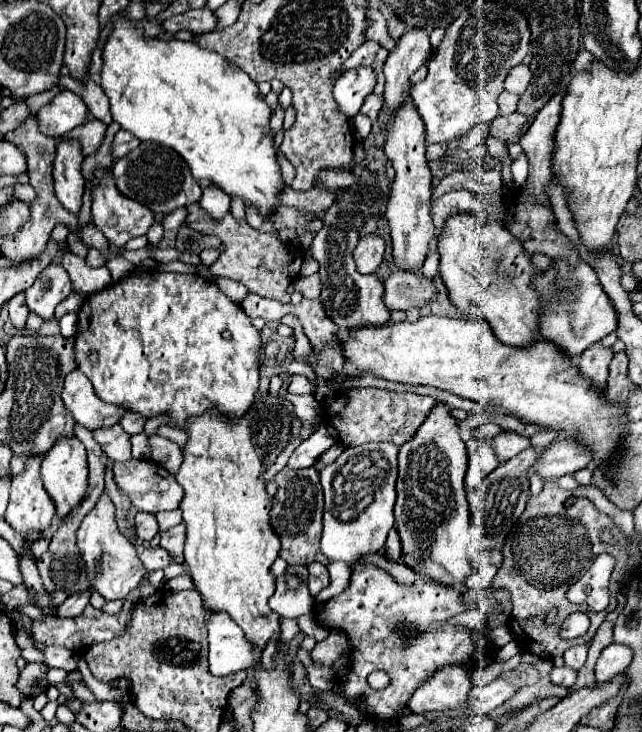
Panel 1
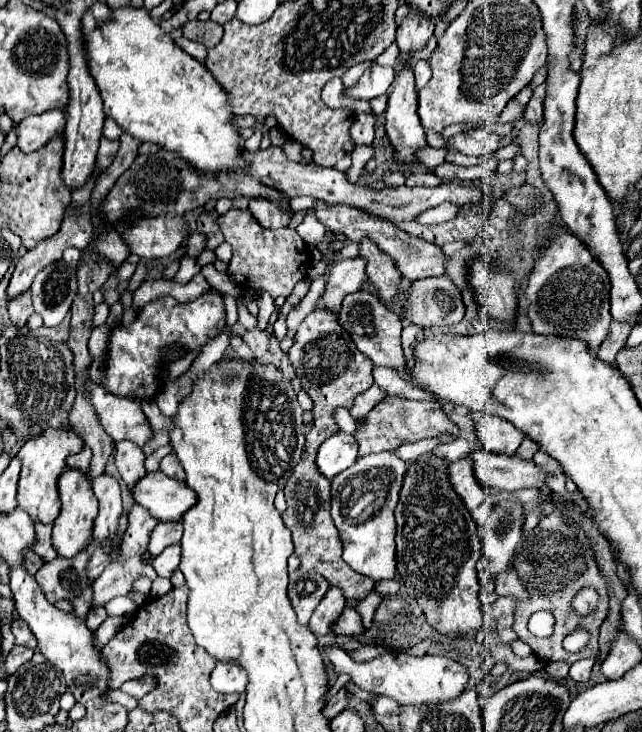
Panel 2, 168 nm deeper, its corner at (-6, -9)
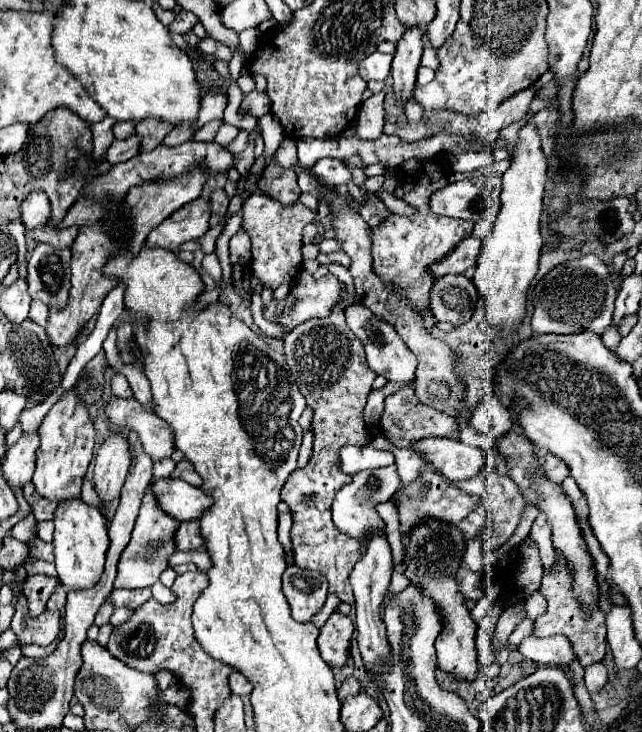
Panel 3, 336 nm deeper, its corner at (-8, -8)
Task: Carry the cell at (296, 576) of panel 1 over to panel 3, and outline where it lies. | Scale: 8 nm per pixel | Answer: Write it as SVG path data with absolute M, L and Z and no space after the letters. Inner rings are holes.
M290 565L282 577L282 589L290 603L292 617L296 621L312 621L312 617L322 609L328 585L326 577L318 571L306 571L298 569L296 565Z

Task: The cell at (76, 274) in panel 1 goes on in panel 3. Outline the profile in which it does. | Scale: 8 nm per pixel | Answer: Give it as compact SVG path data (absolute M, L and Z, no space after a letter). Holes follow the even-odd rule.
M36 191L32 195L28 195L20 207L22 211L22 223L26 225L26 233L30 237L34 237L36 241L42 243L50 243L56 249L70 249L76 235L78 235L78 227L68 227L68 229L54 229L48 227L48 219L50 219L50 203L46 193Z

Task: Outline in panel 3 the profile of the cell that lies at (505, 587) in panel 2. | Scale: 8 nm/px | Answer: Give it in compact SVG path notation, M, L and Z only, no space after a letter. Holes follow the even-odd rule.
M534 591L530 597L524 599L524 611L526 611L526 617L530 619L536 619L540 613L546 611L546 599L542 597L540 591Z

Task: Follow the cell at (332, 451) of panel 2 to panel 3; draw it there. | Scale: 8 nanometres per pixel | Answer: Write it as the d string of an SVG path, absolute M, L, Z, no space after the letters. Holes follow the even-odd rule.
M344 445L338 453L340 469L342 473L358 473L362 469L378 469L394 463L392 451L376 451L370 445L358 447L358 445Z

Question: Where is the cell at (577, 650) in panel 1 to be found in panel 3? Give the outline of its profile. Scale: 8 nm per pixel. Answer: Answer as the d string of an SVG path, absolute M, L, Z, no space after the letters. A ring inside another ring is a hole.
M594 663L594 665L588 665L584 667L584 683L586 683L586 689L588 691L598 691L604 687L604 683L608 681L608 675L606 675L606 667L604 663Z

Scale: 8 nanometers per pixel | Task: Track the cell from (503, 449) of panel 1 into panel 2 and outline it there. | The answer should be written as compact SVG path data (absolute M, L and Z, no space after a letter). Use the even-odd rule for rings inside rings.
M474 412L474 424L482 444L498 454L516 454L524 434L504 418L488 412Z

